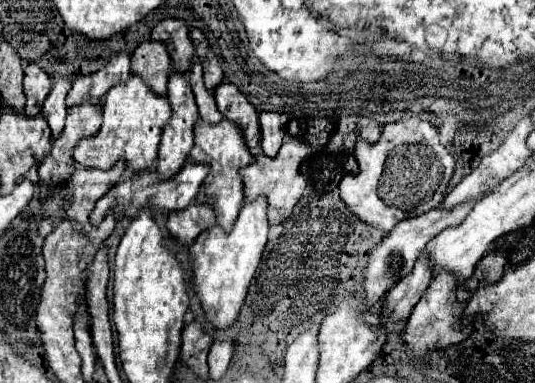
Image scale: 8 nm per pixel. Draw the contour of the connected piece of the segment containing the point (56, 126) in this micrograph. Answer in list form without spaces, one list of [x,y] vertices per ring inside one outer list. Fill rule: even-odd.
[[[56,79],[56,83],[44,103],[44,109],[42,109],[42,115],[46,117],[54,139],[64,131],[64,119],[66,119],[64,99],[66,99],[70,87],[72,87],[72,83],[68,79]]]

